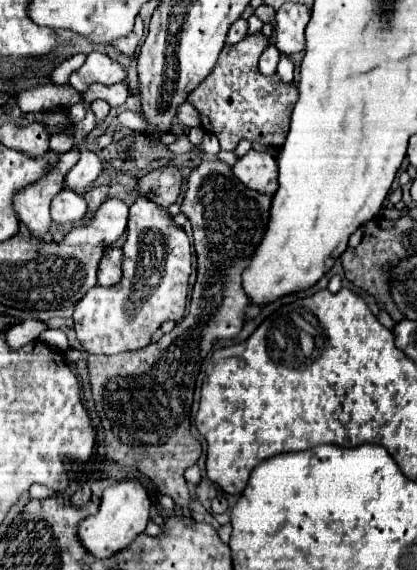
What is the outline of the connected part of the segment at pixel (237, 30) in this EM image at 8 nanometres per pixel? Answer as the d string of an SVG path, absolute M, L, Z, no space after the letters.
M239 18L239 20L237 20L237 22L233 22L233 26L229 28L229 34L227 34L227 44L241 42L245 36L247 36L247 20Z

